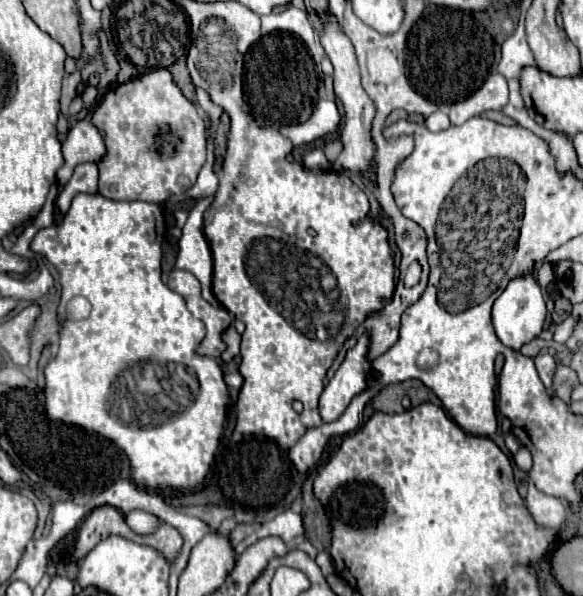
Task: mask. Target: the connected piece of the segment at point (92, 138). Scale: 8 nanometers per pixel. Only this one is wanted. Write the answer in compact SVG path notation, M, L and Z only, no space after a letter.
M88 110L84 118L78 118L70 126L70 132L62 144L64 164L58 170L58 182L62 186L70 180L76 164L88 162L88 160L98 162L104 156L104 140L92 122L92 114L94 112Z

